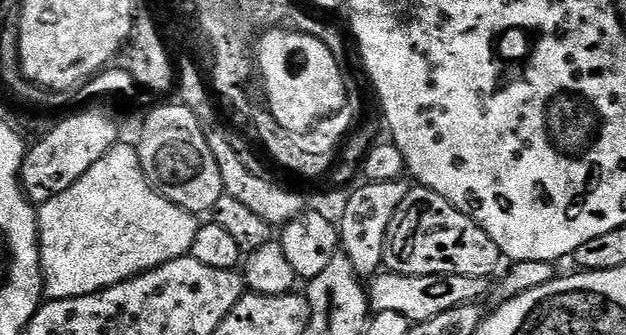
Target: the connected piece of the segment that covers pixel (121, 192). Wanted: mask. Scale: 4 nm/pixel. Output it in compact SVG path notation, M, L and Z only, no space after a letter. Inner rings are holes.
M120 140L90 170L64 192L38 210L40 267L44 273L44 298L77 298L110 288L175 258L183 258L194 244L202 222L186 208L166 200L148 181L139 163L137 147Z

